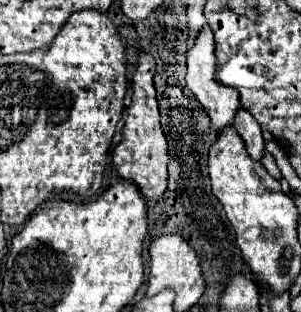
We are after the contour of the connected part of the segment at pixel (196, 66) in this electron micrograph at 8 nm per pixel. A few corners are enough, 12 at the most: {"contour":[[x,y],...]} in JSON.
{"contour":[[208,23],[186,53],[186,83],[216,129],[234,121],[238,91],[214,79]]}

